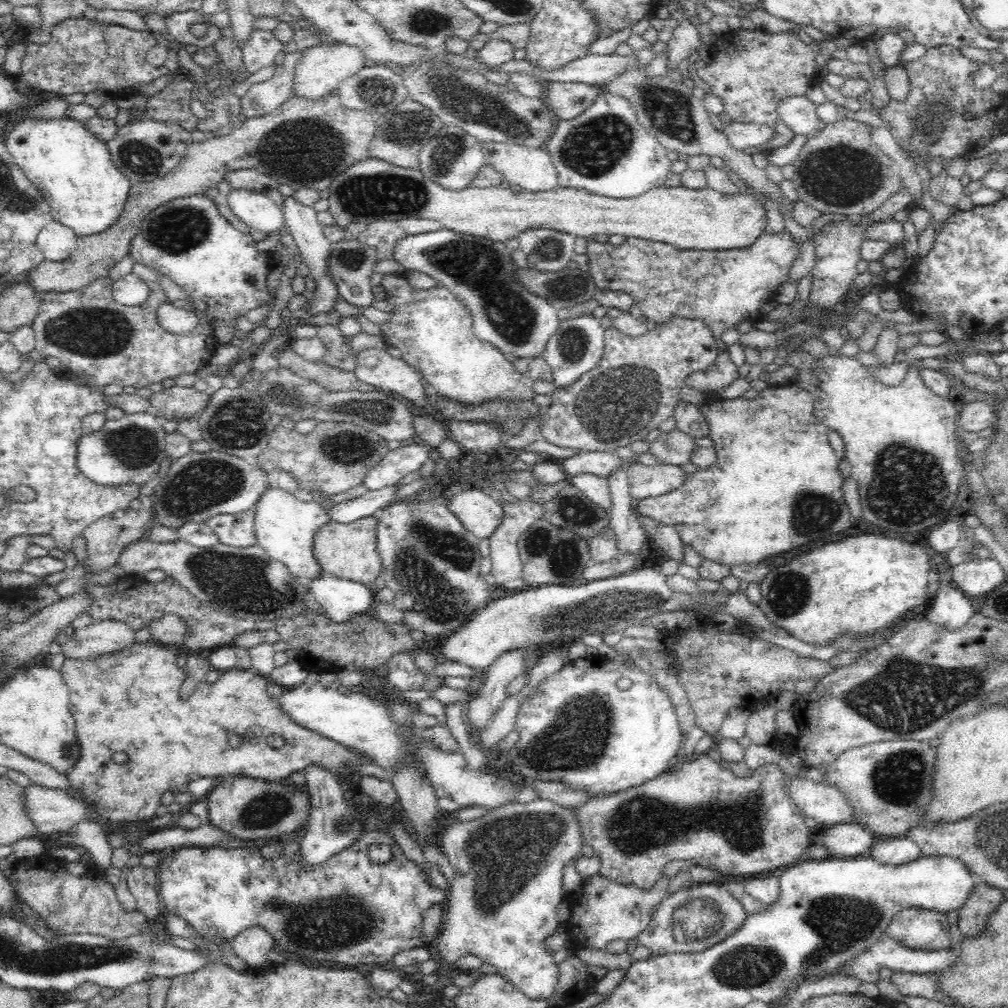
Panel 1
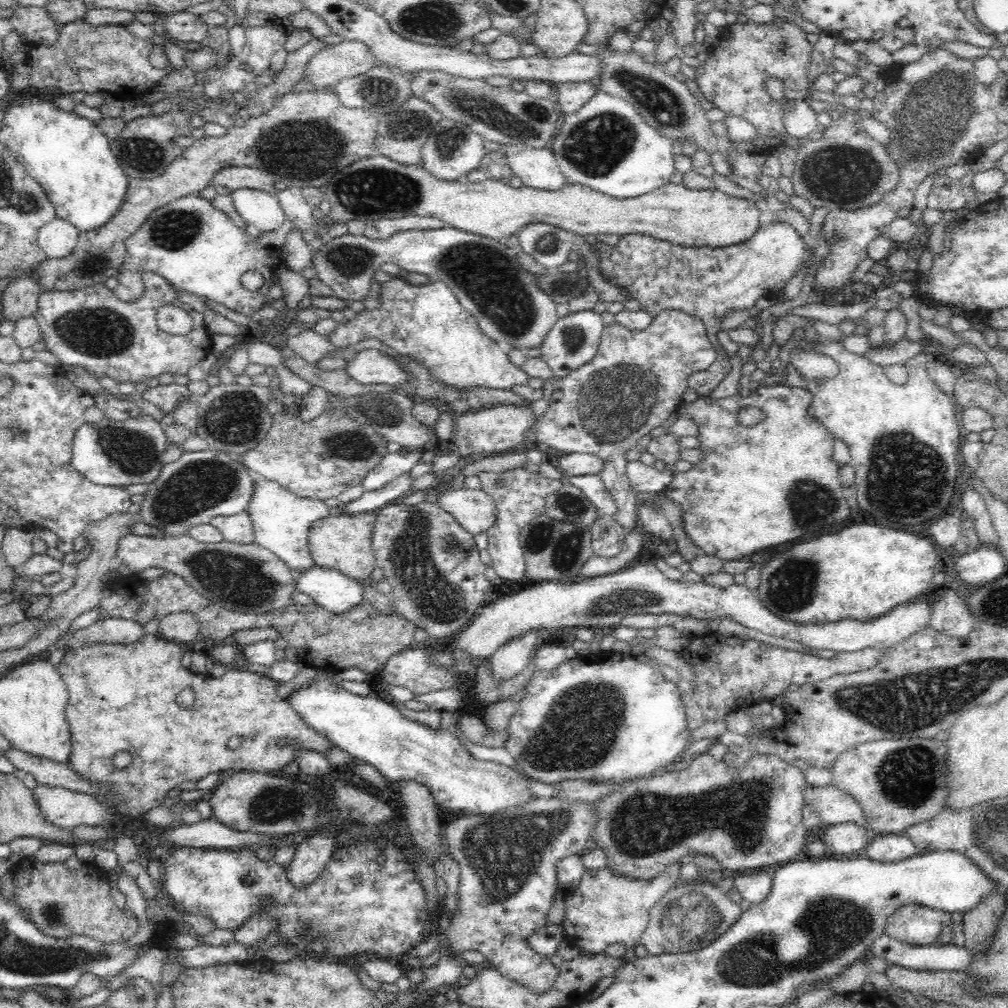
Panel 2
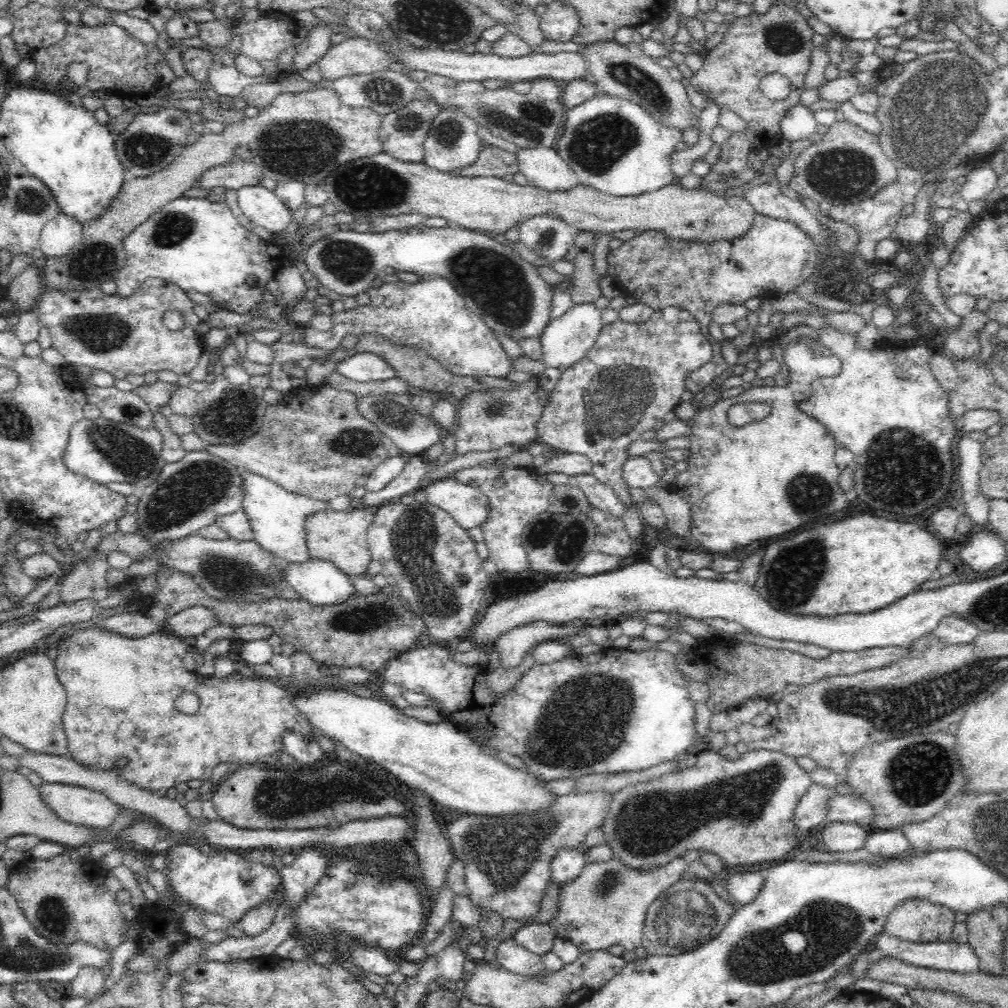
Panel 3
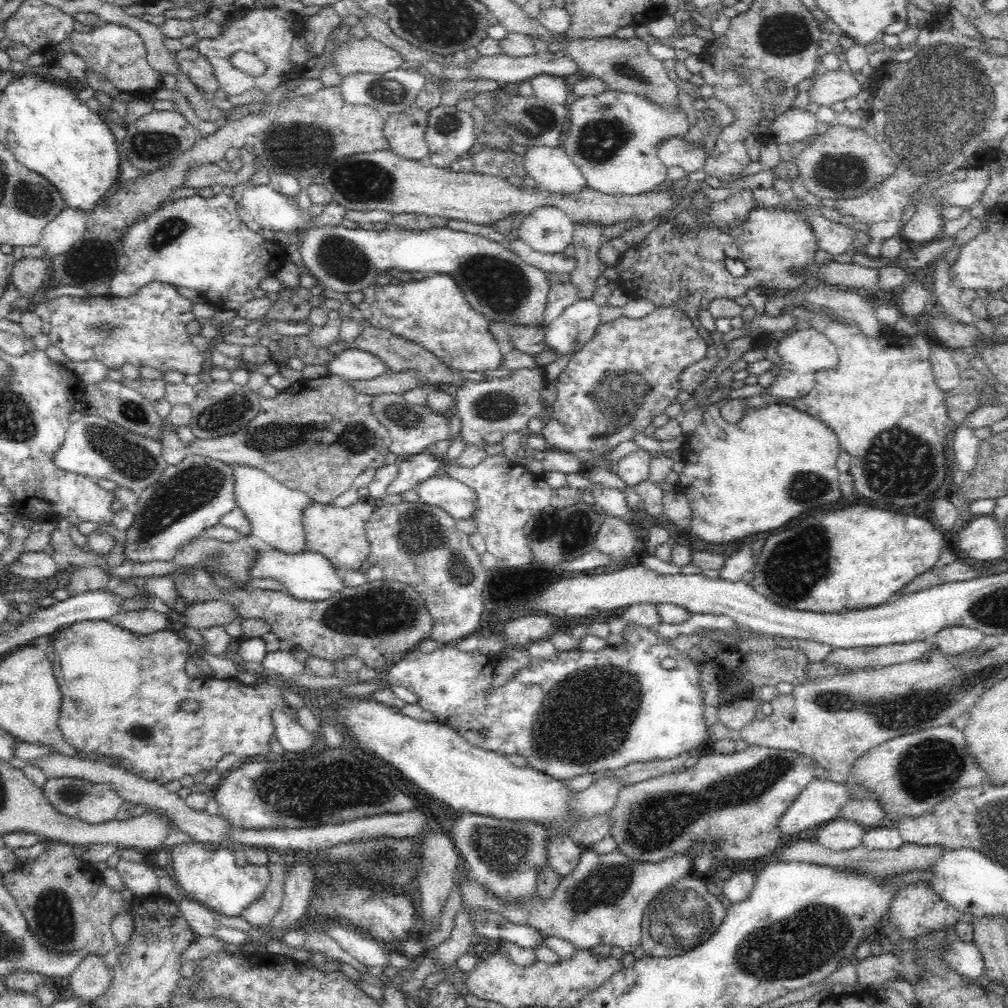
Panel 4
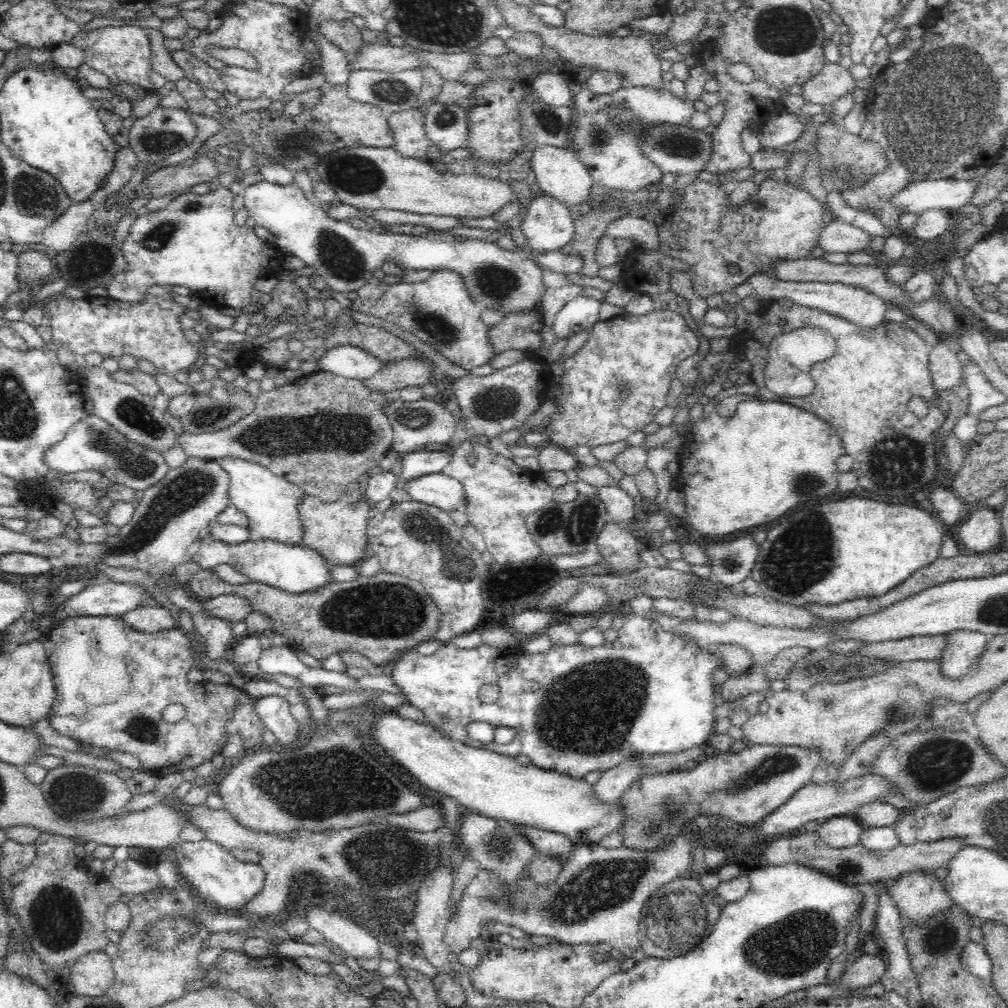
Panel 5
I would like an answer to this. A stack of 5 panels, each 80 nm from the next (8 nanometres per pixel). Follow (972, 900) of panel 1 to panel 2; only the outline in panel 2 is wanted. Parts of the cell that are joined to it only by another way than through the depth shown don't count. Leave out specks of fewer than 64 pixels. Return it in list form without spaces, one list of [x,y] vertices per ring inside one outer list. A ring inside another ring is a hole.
[[[988,894],[973,908],[963,914],[963,932],[966,949],[977,956],[986,956],[997,931],[1007,900],[1002,894]]]

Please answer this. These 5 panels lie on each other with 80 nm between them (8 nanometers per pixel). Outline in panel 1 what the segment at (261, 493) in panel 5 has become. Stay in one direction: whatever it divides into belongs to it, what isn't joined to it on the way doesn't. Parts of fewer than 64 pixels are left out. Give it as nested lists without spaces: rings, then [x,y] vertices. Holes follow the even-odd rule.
[[[271,480],[266,491],[256,500],[253,510],[257,545],[266,550],[274,560],[285,564],[294,576],[316,578],[321,570],[312,552],[312,538],[316,530],[331,519],[328,508],[318,500],[298,500]]]

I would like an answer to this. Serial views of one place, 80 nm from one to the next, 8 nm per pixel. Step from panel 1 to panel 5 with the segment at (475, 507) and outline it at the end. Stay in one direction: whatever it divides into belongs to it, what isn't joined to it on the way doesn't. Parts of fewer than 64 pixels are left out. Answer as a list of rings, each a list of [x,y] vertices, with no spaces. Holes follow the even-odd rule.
[[[443,473],[428,474],[403,484],[413,501],[428,503],[445,511],[466,512],[463,485]]]

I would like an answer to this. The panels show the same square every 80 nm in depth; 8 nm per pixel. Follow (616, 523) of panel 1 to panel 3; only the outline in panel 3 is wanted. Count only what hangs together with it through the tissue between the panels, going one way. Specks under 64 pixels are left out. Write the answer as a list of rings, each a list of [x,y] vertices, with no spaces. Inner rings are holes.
[[[677,306],[655,310],[646,322],[626,322],[619,318],[606,324],[600,330],[593,348],[561,374],[552,390],[550,403],[544,407],[542,417],[536,424],[536,440],[564,450],[565,453],[578,453],[588,457],[594,478],[612,487],[627,507],[631,496],[622,475],[624,460],[628,458],[626,446],[641,438],[643,432],[650,430],[681,402],[682,393],[686,390],[686,376],[692,370],[710,363],[712,358],[711,344],[702,335],[696,317]]]

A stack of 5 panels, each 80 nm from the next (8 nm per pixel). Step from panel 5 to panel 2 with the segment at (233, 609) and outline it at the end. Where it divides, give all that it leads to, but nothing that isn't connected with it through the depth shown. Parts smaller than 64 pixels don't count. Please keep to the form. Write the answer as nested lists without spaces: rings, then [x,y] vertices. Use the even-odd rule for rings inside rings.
[[[176,612],[160,619],[158,635],[166,640],[192,642],[199,636],[202,623],[193,612]]]

